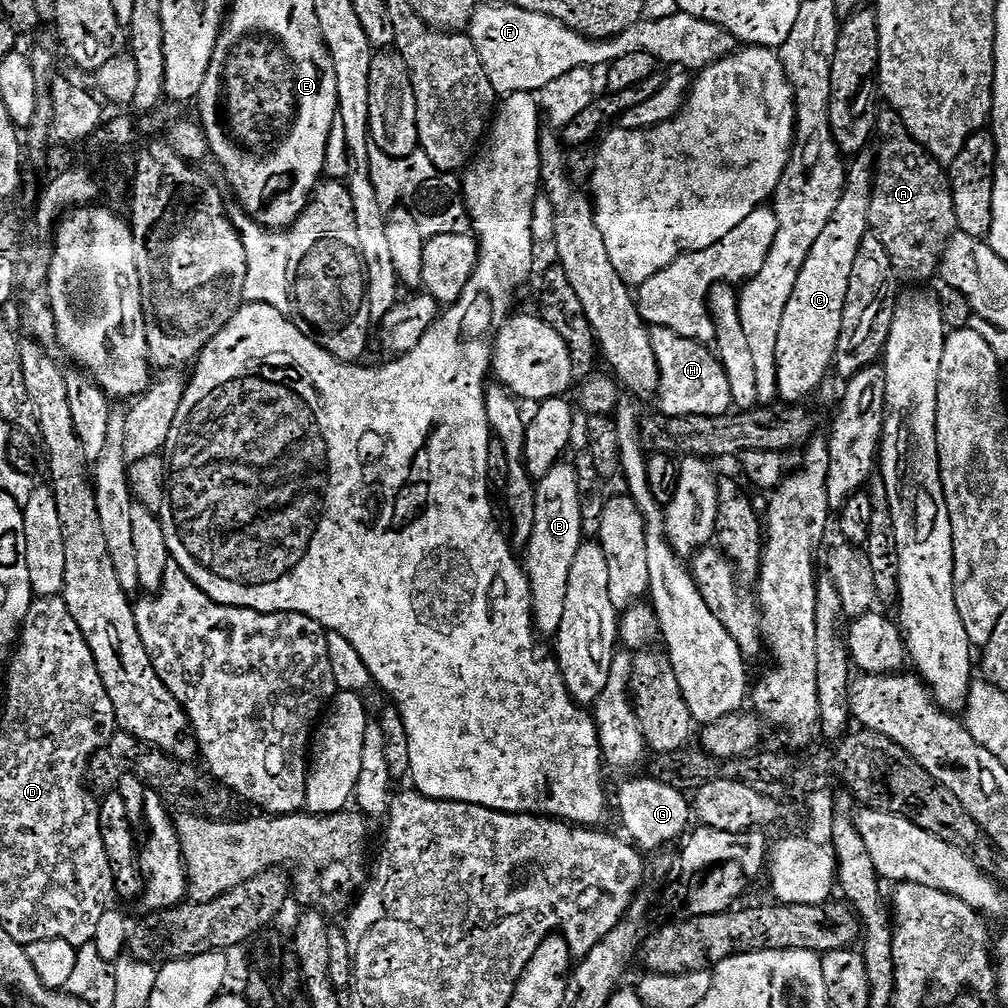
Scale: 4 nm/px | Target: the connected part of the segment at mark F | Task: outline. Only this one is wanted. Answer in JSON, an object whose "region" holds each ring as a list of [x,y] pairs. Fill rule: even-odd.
{"region":[[[481,3],[472,14],[472,23],[466,29],[482,58],[482,66],[498,94],[510,92],[539,93],[554,78],[570,74],[579,68],[599,69],[599,64],[610,66],[626,54],[650,54],[661,64],[681,64],[684,68],[703,70],[710,64],[730,56],[737,51],[738,40],[727,29],[702,18],[676,11],[672,16],[650,20],[642,18],[634,22],[622,34],[609,40],[590,40],[573,28],[550,18],[541,12],[531,12],[527,8],[517,8],[515,3]]]}

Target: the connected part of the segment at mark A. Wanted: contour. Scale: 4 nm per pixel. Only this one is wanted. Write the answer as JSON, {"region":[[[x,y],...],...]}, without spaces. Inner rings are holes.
{"region":[[[888,106],[876,117],[876,136],[880,140],[880,153],[874,156],[874,179],[872,182],[872,201],[870,202],[871,231],[879,236],[880,241],[892,259],[892,265],[897,273],[909,285],[920,286],[923,280],[935,277],[940,271],[940,264],[944,261],[944,251],[950,238],[956,233],[957,223],[955,214],[952,181],[945,165],[939,164],[924,147],[913,138],[906,122],[895,108]]]}

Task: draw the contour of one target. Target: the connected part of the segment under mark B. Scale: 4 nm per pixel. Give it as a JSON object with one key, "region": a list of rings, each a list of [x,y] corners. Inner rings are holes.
{"region":[[[559,462],[536,485],[534,530],[528,540],[526,571],[532,591],[532,618],[541,637],[555,637],[566,607],[570,568],[574,556],[586,540],[583,534],[582,507],[579,501],[578,474],[575,463]]]}

